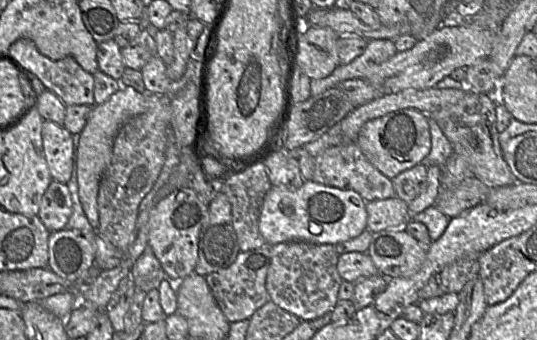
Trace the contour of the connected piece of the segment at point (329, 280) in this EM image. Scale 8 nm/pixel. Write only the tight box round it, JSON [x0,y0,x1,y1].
[266,241,341,321]

